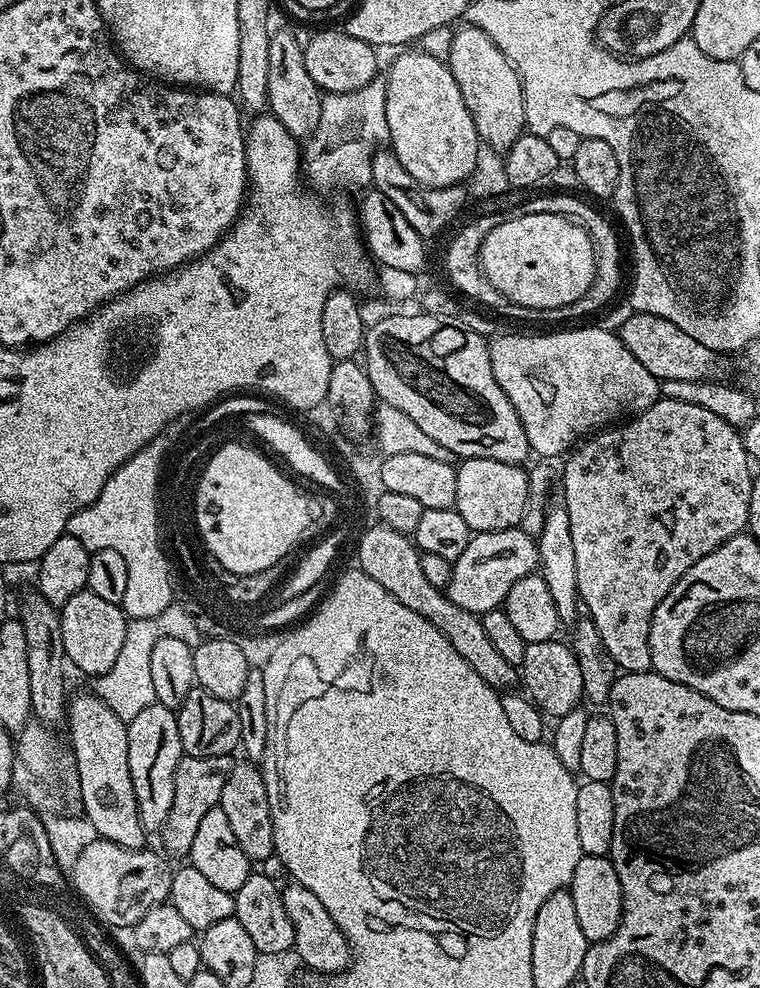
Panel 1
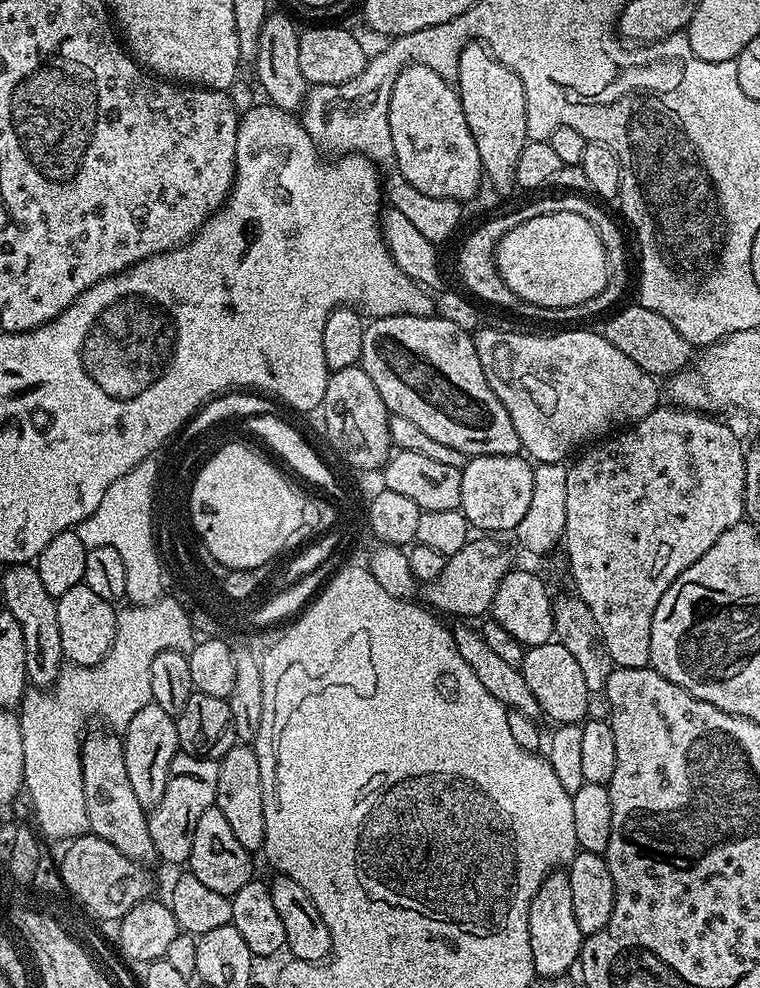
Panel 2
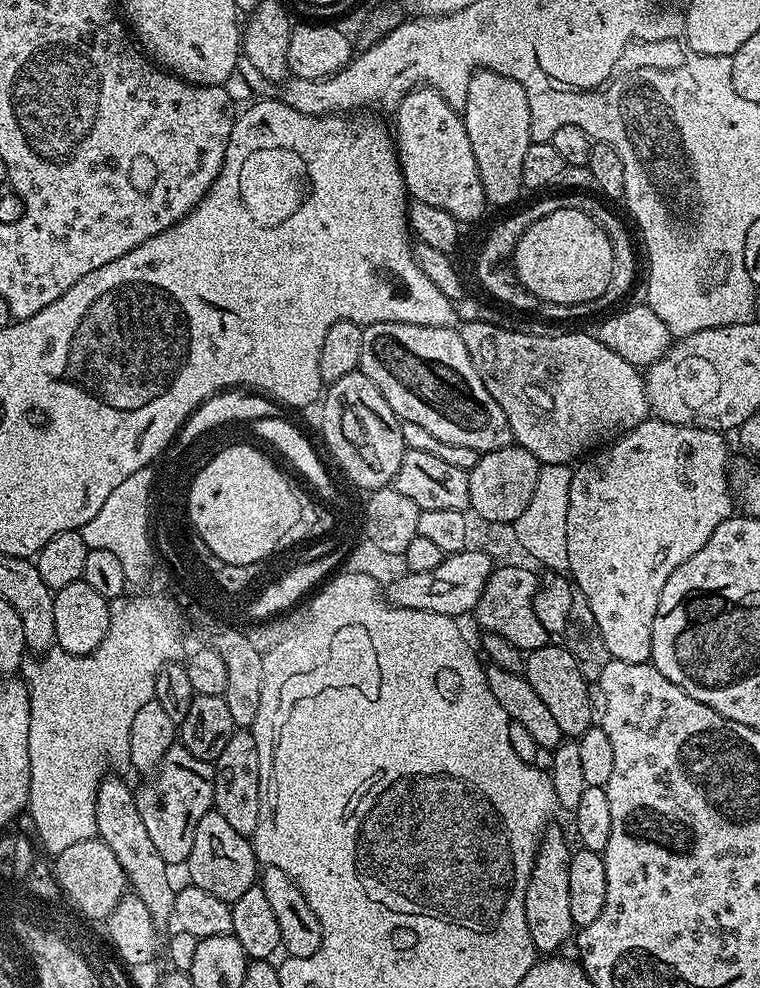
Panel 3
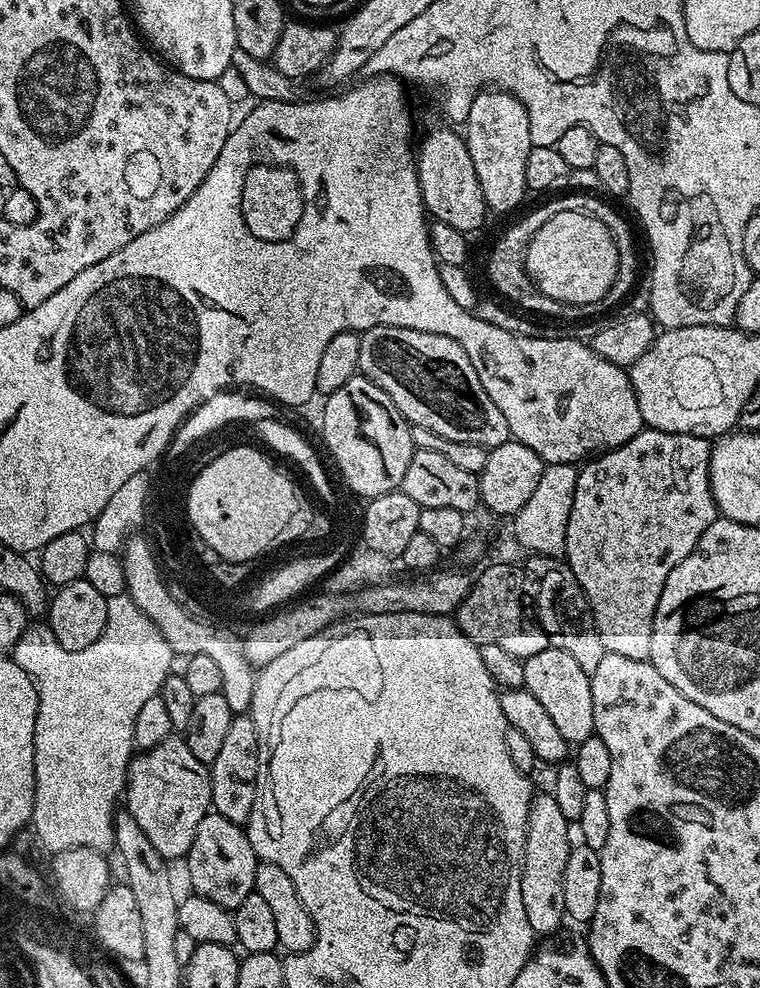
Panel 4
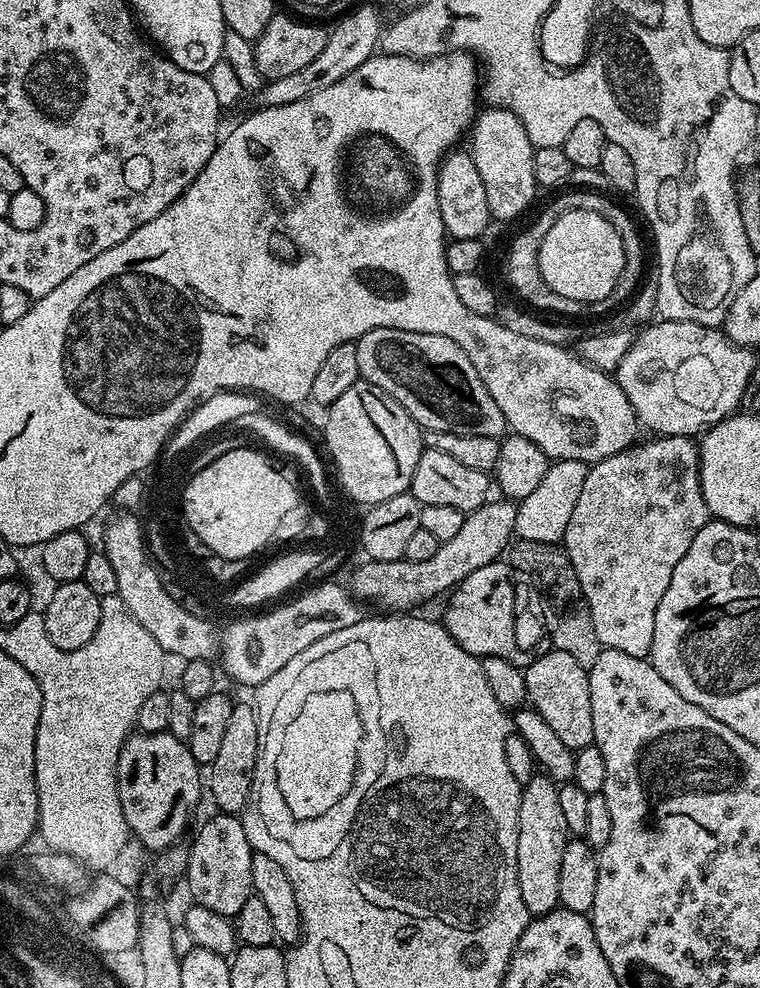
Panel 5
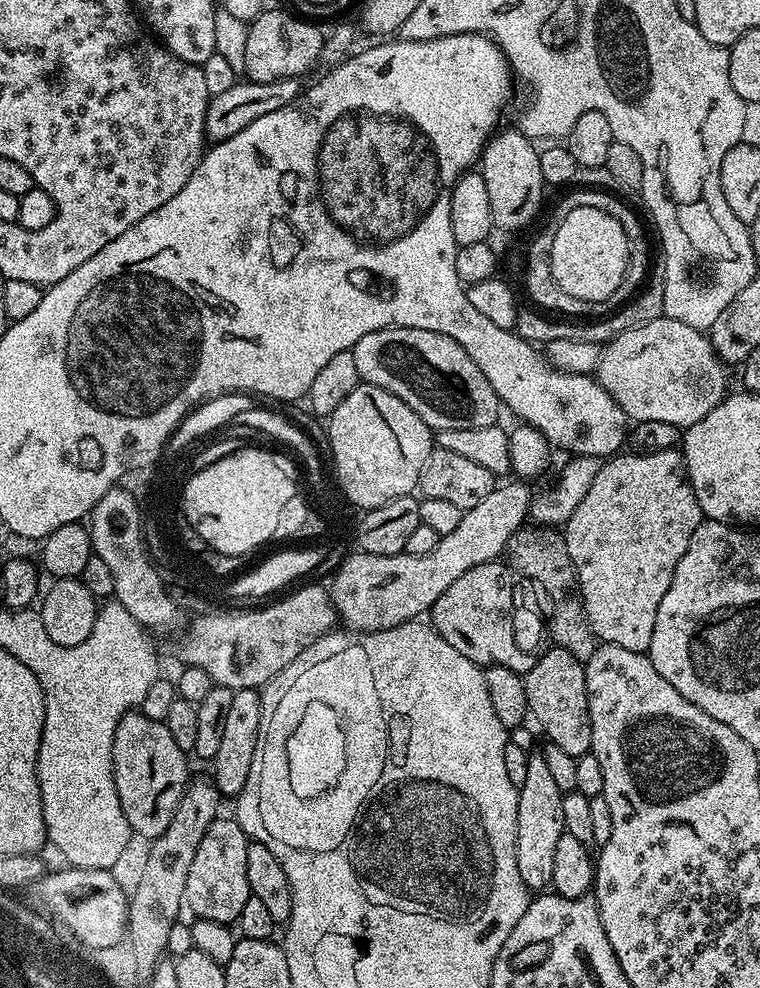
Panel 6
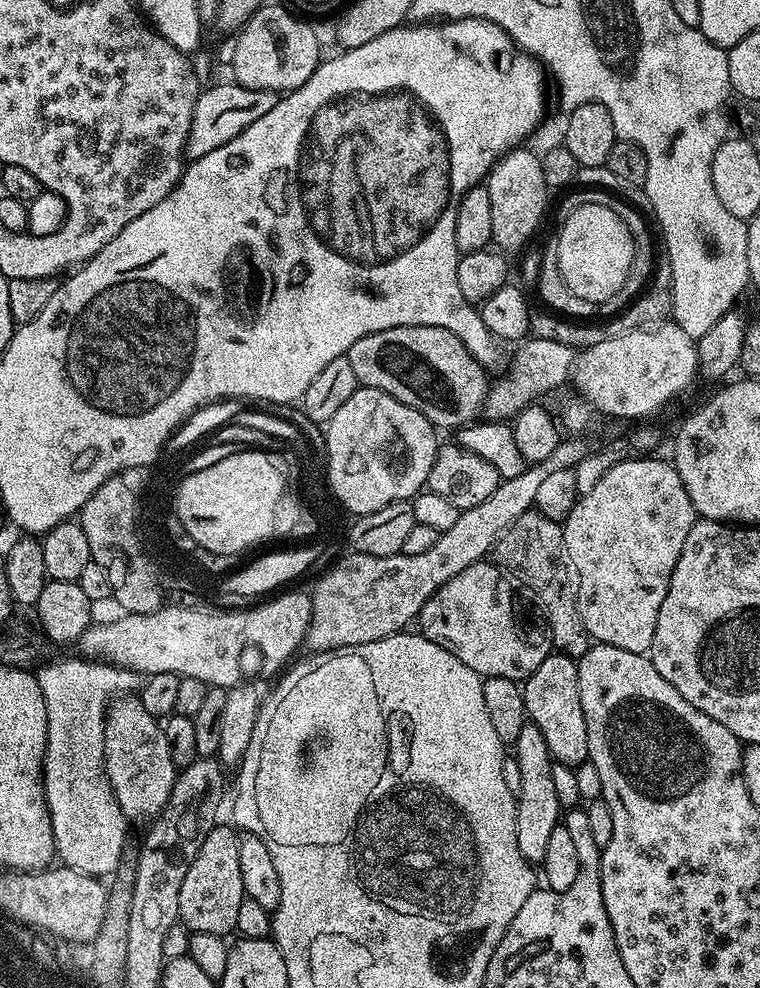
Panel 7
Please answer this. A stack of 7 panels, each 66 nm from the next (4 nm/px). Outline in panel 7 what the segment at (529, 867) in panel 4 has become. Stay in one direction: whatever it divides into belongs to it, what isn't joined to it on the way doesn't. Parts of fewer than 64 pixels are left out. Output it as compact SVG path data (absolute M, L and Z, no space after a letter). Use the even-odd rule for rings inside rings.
M530 722L522 726L516 742L514 755L518 762L518 770L522 773L522 786L516 796L516 833L518 848L533 866L543 865L546 849L549 848L550 836L562 820L562 805L558 802L558 794L554 790L554 763L550 750L546 746L546 738L542 738L542 730Z

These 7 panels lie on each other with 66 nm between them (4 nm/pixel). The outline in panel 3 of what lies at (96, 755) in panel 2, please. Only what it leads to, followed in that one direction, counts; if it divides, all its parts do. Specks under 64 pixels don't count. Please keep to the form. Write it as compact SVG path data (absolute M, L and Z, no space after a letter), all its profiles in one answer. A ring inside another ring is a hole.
M112 778L102 781L96 795L96 830L99 839L110 846L110 850L114 850L114 858L122 862L122 870L128 875L131 891L140 896L142 902L146 902L150 918L154 918L157 926L164 926L167 920L173 919L177 889L172 888L172 880L168 877L170 865L164 861L162 854L158 854L154 841L150 839L150 834L142 823L136 798L137 793L128 789L126 781Z

